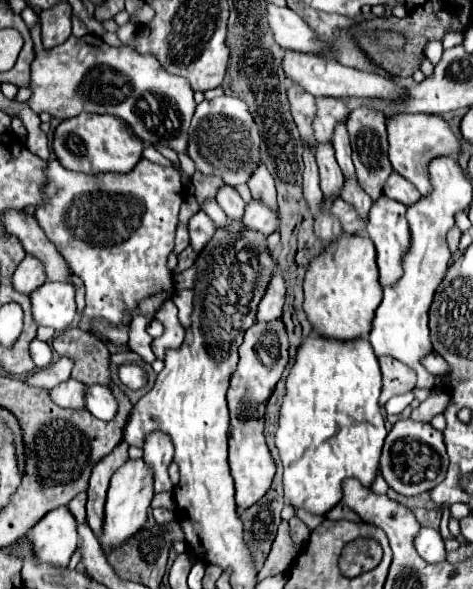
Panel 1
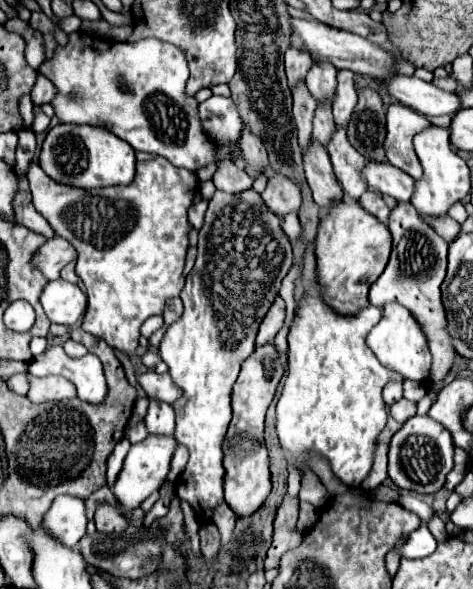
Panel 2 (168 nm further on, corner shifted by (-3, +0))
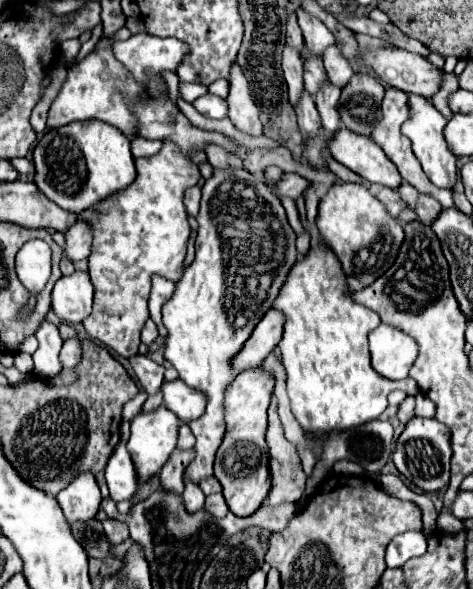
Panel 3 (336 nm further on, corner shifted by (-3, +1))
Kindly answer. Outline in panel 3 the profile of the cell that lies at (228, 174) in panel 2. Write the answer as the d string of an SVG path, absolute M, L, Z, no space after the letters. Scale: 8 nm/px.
M214 144L206 148L206 156L212 168L242 168L242 162L236 156L228 154L224 148L218 148Z

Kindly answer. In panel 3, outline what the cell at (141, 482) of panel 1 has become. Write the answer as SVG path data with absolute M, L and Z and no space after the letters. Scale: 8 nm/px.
M164 406L156 408L150 414L140 412L132 420L132 434L130 434L130 440L128 440L128 452L132 456L132 462L134 462L134 468L136 468L136 474L138 474L138 486L146 484L150 478L160 474L160 468L168 462L170 454L176 450L178 428L180 428L178 416Z

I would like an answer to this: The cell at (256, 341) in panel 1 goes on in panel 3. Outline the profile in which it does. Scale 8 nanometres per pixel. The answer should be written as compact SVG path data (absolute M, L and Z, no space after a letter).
M264 366L240 372L226 390L226 436L218 448L214 476L222 484L222 494L228 508L236 516L252 516L266 500L270 490L268 444L266 444L266 410L274 394L274 380L264 372Z

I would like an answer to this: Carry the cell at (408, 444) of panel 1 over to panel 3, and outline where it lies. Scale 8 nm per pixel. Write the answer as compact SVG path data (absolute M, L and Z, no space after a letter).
M414 416L406 424L404 432L396 440L396 450L392 454L398 472L424 492L438 492L448 484L450 458L452 458L450 428L446 424L440 424L436 418L420 418L420 416Z

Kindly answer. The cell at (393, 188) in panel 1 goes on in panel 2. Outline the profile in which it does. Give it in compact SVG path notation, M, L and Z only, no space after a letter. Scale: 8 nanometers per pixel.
M366 161L362 175L370 189L390 195L396 201L410 201L414 193L414 179L386 161Z

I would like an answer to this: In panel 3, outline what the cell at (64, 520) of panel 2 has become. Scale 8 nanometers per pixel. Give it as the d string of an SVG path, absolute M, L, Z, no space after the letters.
M90 472L80 474L70 486L66 486L58 496L56 496L68 524L76 522L86 522L96 516L98 506L100 506L100 488Z

